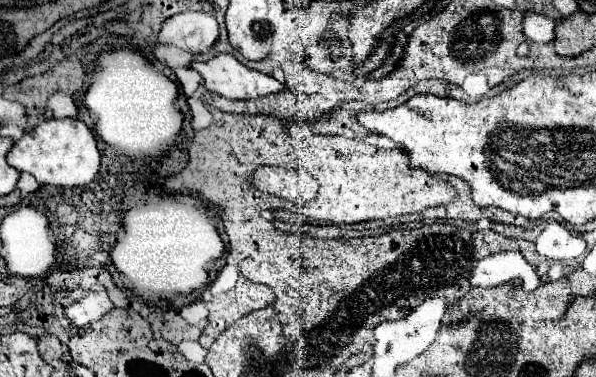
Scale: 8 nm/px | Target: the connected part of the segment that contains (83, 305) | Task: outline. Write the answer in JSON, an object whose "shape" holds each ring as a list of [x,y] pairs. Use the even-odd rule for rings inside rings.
{"shape":[[[99,285],[99,287],[93,287],[89,295],[75,301],[71,307],[67,307],[65,317],[69,317],[73,321],[73,325],[83,327],[83,325],[89,325],[91,321],[101,319],[111,309],[113,309],[113,303],[107,295],[107,289],[103,285]]]}

